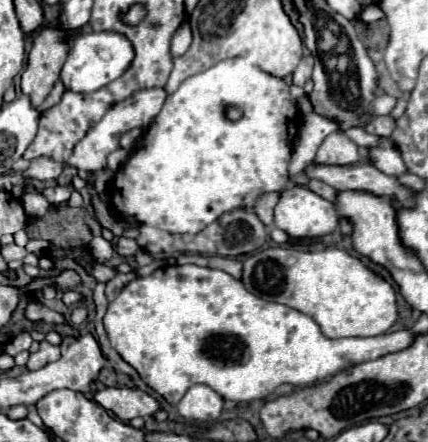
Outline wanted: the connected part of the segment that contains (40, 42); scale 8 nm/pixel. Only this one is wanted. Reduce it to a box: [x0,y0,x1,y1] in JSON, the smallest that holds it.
[22,26,72,108]

